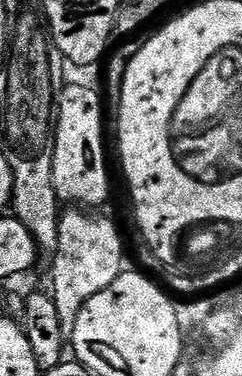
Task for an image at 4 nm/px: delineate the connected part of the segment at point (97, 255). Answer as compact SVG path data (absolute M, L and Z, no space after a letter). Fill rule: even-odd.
M68 209L60 216L58 249L52 259L52 287L50 294L58 305L58 321L66 337L74 333L78 313L94 293L109 287L125 270L124 239L112 219L91 219L84 209Z

